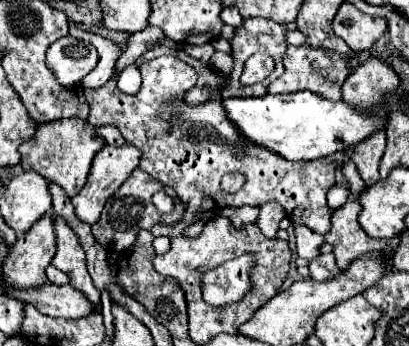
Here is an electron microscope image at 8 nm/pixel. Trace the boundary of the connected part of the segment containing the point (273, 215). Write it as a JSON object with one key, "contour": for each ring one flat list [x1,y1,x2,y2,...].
{"contour":[[266,202,260,206,260,214,258,214,256,224,266,238,276,238,279,223,284,217,286,217,286,213,278,202]]}

